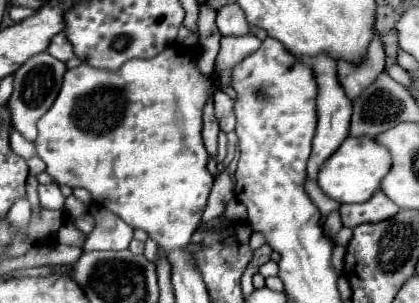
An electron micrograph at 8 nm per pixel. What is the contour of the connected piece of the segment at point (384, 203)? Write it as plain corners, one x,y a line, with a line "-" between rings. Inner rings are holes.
377,191
369,201
365,203
351,203
341,205
341,221
345,227
357,227
361,223
379,223
383,219
393,217
399,211
399,207
389,201
389,197
381,191

